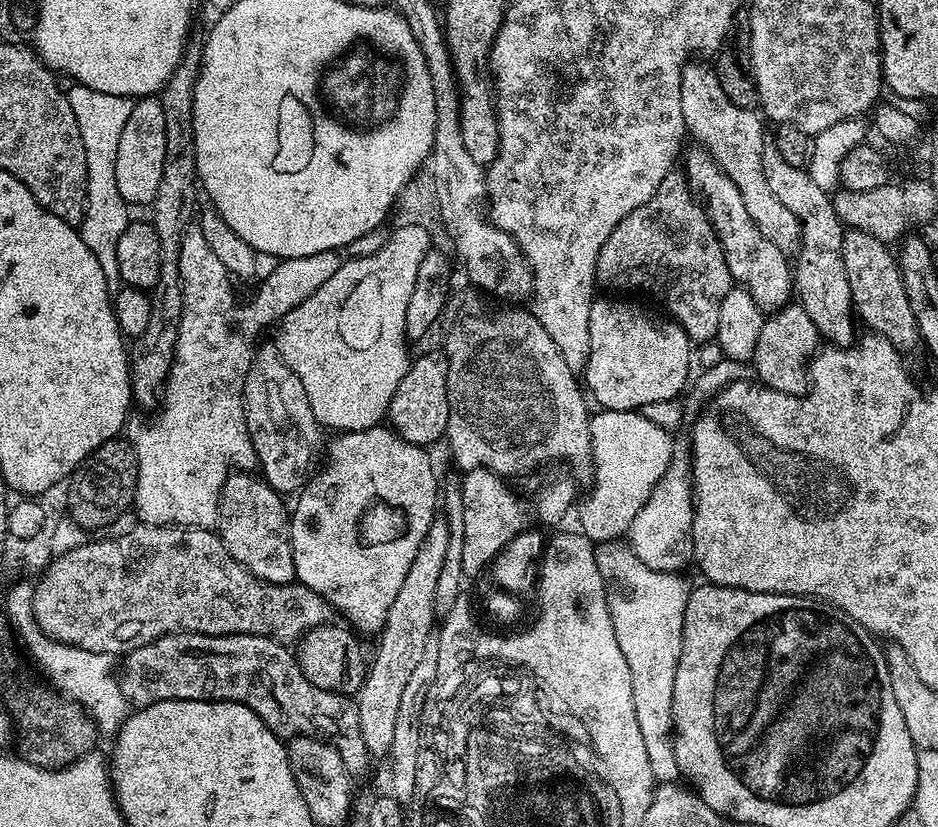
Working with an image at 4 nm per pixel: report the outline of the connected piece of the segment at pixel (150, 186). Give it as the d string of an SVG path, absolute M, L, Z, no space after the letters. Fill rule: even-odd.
M159 95L141 96L130 110L130 119L122 129L122 139L118 141L118 159L114 161L114 178L118 178L118 194L126 198L144 196L151 198L158 194L158 185L162 183L162 165L166 159L166 117L162 114L162 102Z

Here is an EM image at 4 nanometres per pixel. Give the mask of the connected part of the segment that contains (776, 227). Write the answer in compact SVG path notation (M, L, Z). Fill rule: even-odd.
M689 62L685 64L680 79L680 97L682 98L682 118L689 137L697 145L705 148L714 158L714 162L734 182L742 202L746 202L746 211L754 218L754 226L778 246L785 254L792 254L800 247L800 223L770 190L766 174L762 170L762 158L766 141L764 141L764 124L751 108L739 108L722 94L722 86L716 77L715 67ZM764 123L764 124L763 124Z

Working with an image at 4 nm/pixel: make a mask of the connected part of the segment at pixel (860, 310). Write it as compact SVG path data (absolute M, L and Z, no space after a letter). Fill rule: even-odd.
M848 230L844 233L842 258L846 262L846 278L850 278L852 307L862 324L864 319L868 327L865 329L885 336L901 350L919 345L920 331L916 328L914 310L910 310L910 298L906 298L906 286L900 277L900 265L893 249L870 234Z

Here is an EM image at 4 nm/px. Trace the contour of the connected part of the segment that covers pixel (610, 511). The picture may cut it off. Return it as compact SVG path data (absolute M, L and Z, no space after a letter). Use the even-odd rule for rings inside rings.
M605 408L591 417L592 425L592 489L580 504L580 528L596 538L620 538L634 522L634 514L642 510L646 498L666 472L672 461L673 433L654 426L642 414Z

